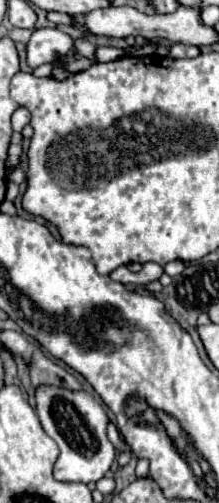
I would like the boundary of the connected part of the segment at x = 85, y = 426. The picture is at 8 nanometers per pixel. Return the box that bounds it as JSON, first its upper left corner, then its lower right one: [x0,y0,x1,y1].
[37,387,115,483]

